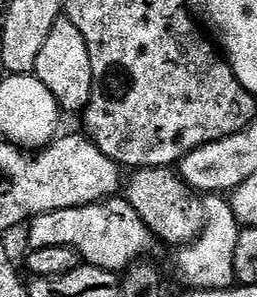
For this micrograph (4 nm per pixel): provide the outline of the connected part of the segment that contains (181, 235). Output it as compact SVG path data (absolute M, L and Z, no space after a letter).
M144 166L135 169L131 174L134 175L131 178L129 175L124 182L126 202L132 204L132 208L136 208L136 216L144 220L144 224L153 232L159 243L167 242L168 245L174 246L173 248L181 248L190 245L202 235L206 223L202 198L173 169L164 166Z

